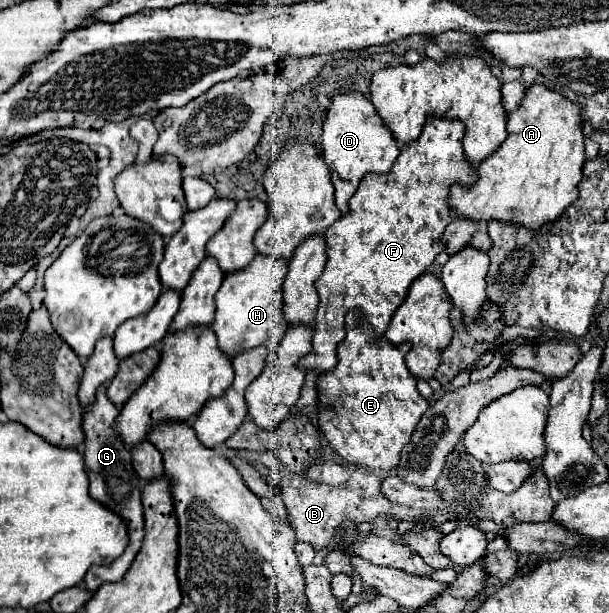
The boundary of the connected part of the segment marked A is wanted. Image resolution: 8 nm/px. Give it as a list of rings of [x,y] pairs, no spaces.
[[[542,83],[528,87],[518,109],[508,113],[508,137],[506,141],[478,165],[478,181],[470,187],[454,183],[450,189],[450,207],[454,215],[472,219],[478,223],[488,223],[492,219],[504,223],[520,223],[528,229],[540,229],[544,223],[552,223],[562,215],[562,211],[576,199],[578,183],[582,181],[584,165],[584,133],[582,133],[582,111],[562,93],[556,93]]]

